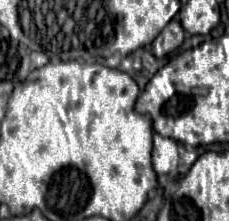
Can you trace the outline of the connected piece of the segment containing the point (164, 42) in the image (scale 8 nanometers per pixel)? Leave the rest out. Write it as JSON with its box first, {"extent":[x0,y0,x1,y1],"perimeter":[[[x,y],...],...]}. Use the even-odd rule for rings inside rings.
{"extent":[152,20,184,58],"perimeter":[[[170,20],[170,24],[156,36],[152,43],[152,54],[162,58],[180,48],[184,42],[184,29],[178,20]]]}

